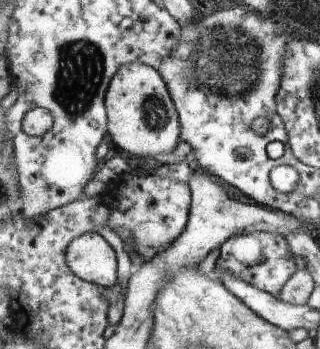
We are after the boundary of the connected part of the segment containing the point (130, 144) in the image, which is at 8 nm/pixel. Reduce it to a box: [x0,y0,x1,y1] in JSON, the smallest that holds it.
[106,61,182,157]

